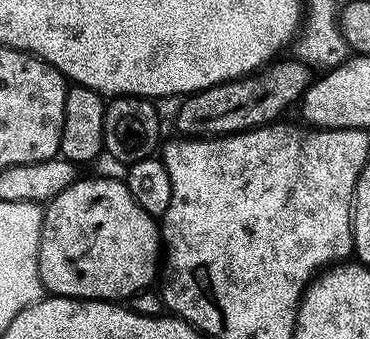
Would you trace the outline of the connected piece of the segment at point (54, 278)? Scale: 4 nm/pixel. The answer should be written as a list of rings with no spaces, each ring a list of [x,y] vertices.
[[[87,177],[84,179],[76,179],[69,187],[65,187],[65,191],[61,191],[61,195],[54,197],[52,201],[46,202],[43,209],[43,230],[39,236],[39,278],[43,284],[44,290],[48,294],[56,297],[76,297],[79,301],[109,301],[112,303],[123,303],[130,299],[134,293],[139,293],[142,289],[152,288],[153,282],[156,280],[157,274],[161,269],[161,229],[157,224],[156,218],[151,217],[145,211],[141,211],[141,207],[137,203],[137,199],[133,199],[133,195],[129,195],[126,184],[122,180],[114,181],[111,177]]]

